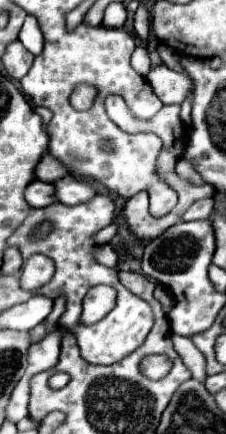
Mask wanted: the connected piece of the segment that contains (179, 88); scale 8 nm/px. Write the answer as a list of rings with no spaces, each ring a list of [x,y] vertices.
[[[166,65],[152,67],[146,79],[164,105],[182,105],[192,95],[192,79],[184,73],[170,71]]]

